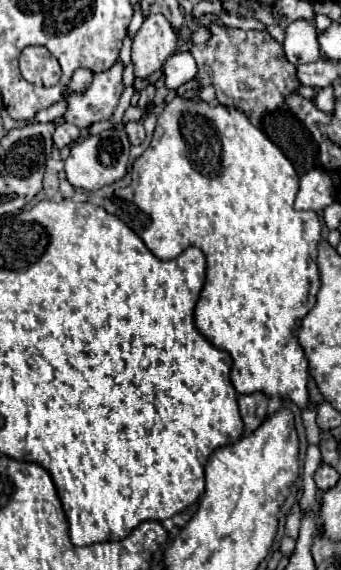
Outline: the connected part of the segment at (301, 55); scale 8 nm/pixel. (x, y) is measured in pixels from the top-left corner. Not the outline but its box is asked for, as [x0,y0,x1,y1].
[284,19,322,66]

